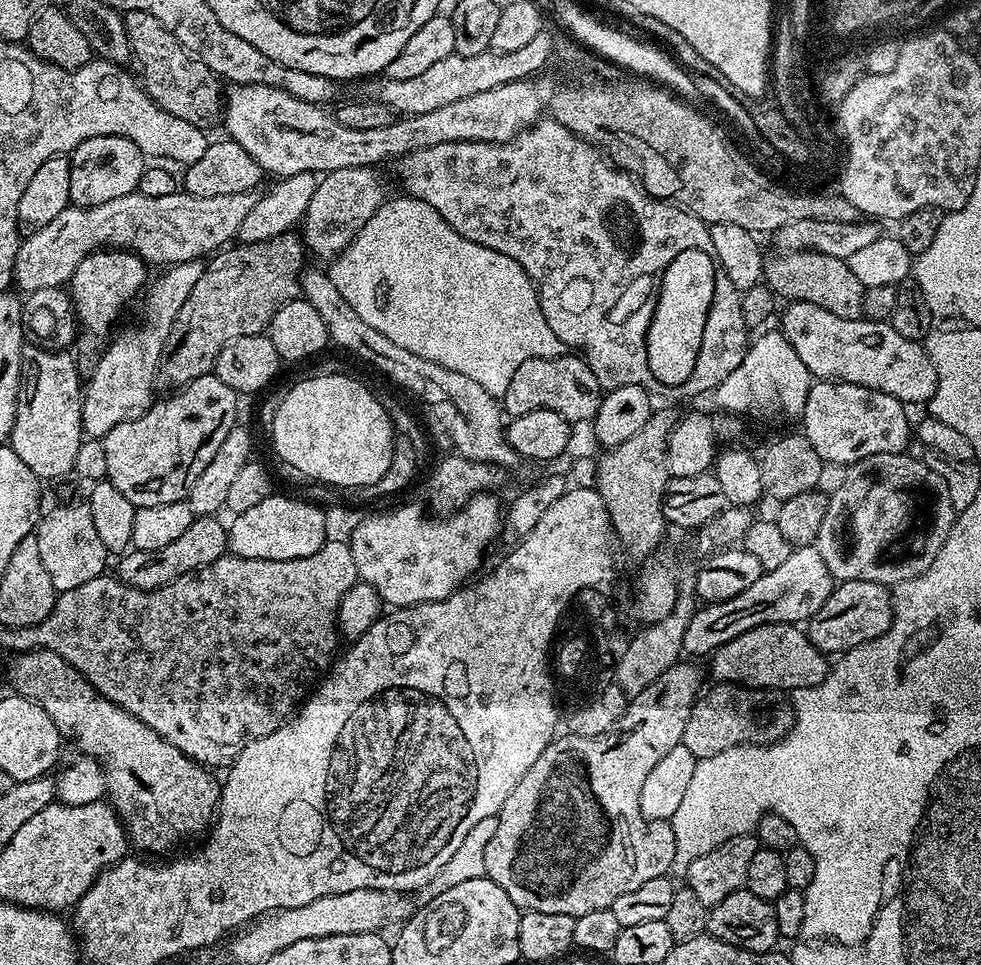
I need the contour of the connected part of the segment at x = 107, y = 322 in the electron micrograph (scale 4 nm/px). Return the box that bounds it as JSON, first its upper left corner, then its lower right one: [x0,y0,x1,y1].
[70,248,149,370]

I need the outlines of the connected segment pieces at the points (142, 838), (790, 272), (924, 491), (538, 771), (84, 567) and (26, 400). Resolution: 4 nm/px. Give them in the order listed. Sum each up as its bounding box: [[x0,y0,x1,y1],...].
[[8,648,222,852],[764,252,864,320],[814,452,958,586],[485,662,700,917],[34,503,110,594],[10,342,85,482]]

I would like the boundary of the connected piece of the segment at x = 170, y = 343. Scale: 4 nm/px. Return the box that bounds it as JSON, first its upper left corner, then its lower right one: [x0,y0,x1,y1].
[159,231,306,386]

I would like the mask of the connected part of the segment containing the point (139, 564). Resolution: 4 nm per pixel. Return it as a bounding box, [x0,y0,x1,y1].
[118,514,229,592]

